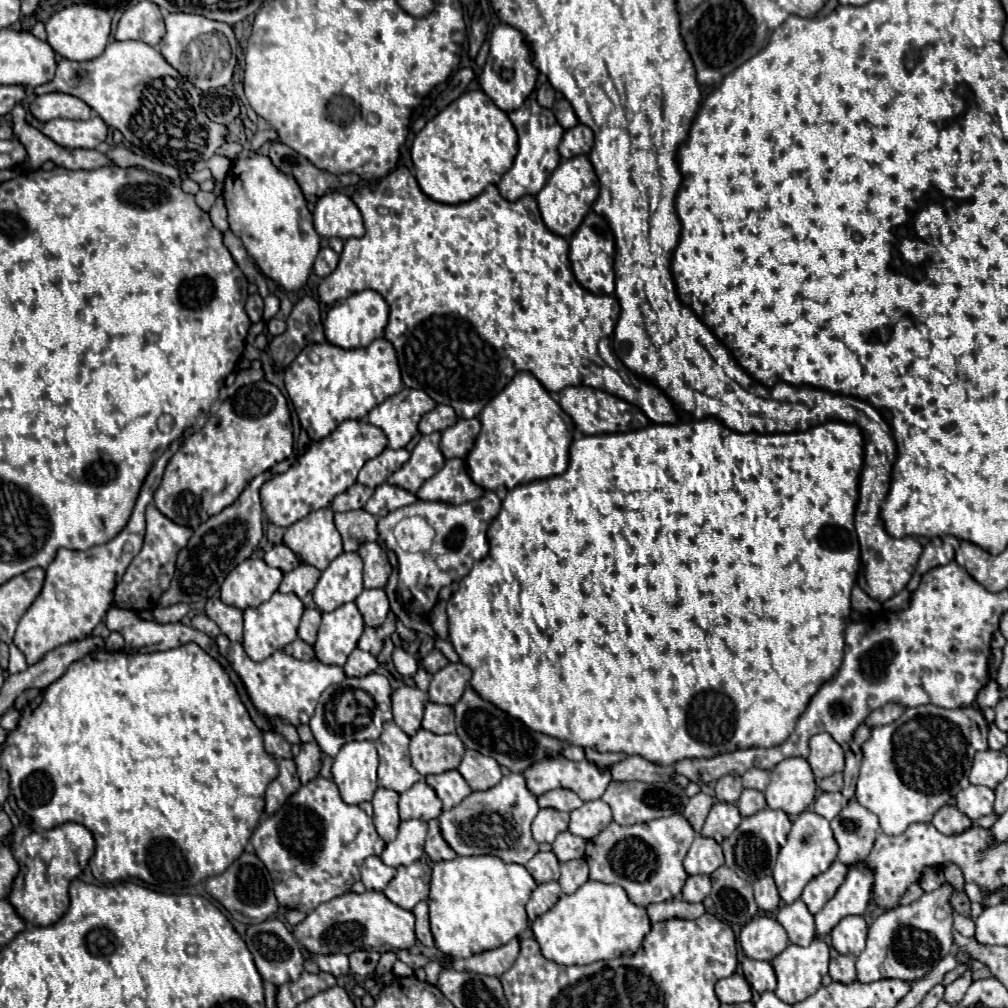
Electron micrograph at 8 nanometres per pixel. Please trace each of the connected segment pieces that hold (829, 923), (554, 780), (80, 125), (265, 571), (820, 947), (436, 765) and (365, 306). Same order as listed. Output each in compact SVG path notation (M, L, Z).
M860 862L848 868L844 884L838 888L834 898L814 916L816 920L816 934L826 936L832 928L850 914L864 914L870 902L872 890L872 870L862 868Z
M562 754L552 756L552 758L544 758L544 760L528 766L522 774L524 774L524 778L526 778L528 790L530 790L534 796L540 796L540 794L544 794L544 792L548 792L548 790L554 790L554 788L568 788L568 790L574 790L584 802L598 800L598 798L604 794L606 786L612 782L610 770L598 768L594 762L588 762L588 760L574 762L574 760L564 758Z
M96 112L88 120L50 120L42 132L64 148L96 148L108 138L108 126Z
M248 558L226 576L220 588L220 596L224 604L232 604L240 610L252 606L256 608L270 600L270 596L278 590L280 582L282 572L278 568L268 566L260 558Z
M814 938L812 944L806 948L788 944L788 948L772 960L772 968L778 978L776 996L786 1004L796 1004L812 996L822 986L822 976L828 974L828 960L830 960L830 948L820 938Z
M420 728L410 738L412 766L422 774L442 774L458 768L464 754L464 746L456 734L432 734Z
M364 290L348 296L328 310L324 318L324 336L338 348L366 348L372 340L384 336L384 324L388 324L388 304L384 304L384 298L378 292Z

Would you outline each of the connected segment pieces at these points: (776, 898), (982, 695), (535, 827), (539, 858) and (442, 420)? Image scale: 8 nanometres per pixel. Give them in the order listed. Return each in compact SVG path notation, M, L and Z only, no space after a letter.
M764 876L754 882L754 898L756 898L758 906L766 912L772 912L780 906L780 894L776 890L772 876Z
M990 680L990 682L978 692L978 698L976 698L980 710L984 710L984 708L994 708L994 706L998 704L998 700L1000 700L1000 686L998 686L996 680Z
M540 808L532 822L532 836L536 842L554 842L554 838L568 828L568 812L560 812L554 808Z
M538 852L528 864L528 872L532 872L532 878L542 884L542 882L550 882L550 880L558 880L560 872L558 872L558 858L552 852Z
M438 404L434 410L430 410L428 414L422 416L418 429L423 435L432 434L432 432L442 432L444 428L450 428L452 424L456 424L456 412L452 406L446 404Z

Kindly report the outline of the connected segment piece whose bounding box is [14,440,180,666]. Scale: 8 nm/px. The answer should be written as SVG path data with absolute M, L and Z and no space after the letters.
M176 440L154 462L154 466L150 468L150 472L144 480L144 486L138 494L138 500L136 500L136 506L134 506L134 512L132 512L128 524L114 540L110 540L108 544L102 544L102 546L94 546L86 552L68 550L68 548L58 550L54 562L46 568L46 582L44 582L40 596L34 600L34 604L22 616L16 636L14 636L14 644L26 656L26 662L30 666L40 662L44 658L44 654L48 654L50 650L54 650L62 644L86 638L106 618L106 612L110 610L112 600L114 600L114 586L117 585L116 570L126 570L142 548L144 508L150 504L154 490L160 486L166 464L178 448L180 448L180 442Z

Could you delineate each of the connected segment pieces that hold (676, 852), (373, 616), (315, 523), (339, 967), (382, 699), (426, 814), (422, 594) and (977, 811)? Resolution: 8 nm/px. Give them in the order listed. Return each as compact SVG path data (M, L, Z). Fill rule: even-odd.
M682 814L652 820L650 824L620 826L610 822L598 836L586 844L586 860L590 860L590 880L614 882L622 886L634 904L648 906L652 902L672 900L680 894L688 878L682 860L694 840L694 830Z
M364 590L356 598L356 606L364 618L364 624L370 628L382 626L382 622L386 620L386 614L390 610L384 590Z
M320 508L300 518L284 532L284 544L304 564L324 570L342 552L342 538L334 526L334 512L330 508Z
M336 954L336 956L314 956L314 960L318 962L322 972L334 974L334 976L346 976L350 974L350 964L348 964L348 956L344 954Z
M368 674L362 678L346 678L344 686L352 686L352 684L360 684L360 688L368 694L376 694L376 708L382 712L384 720L392 720L392 702L390 702L390 694L392 688L388 684L388 678L382 674Z
M424 780L416 782L410 790L400 794L400 818L402 820L432 820L438 818L442 812L442 804L440 798L436 796L436 792L432 792L432 788L428 788L428 784L424 784Z
M486 492L480 500L466 502L460 506L446 504L446 502L418 500L416 504L398 508L396 512L390 512L388 516L378 520L380 538L386 542L390 550L394 550L398 558L398 594L402 598L402 606L406 612L426 618L438 600L440 588L456 580L462 580L470 572L474 562L484 560L488 556L486 530L498 512L500 512L500 498L494 492ZM406 516L422 516L434 528L436 536L430 550L412 554L412 552L404 552L398 546L394 538L394 526Z
M968 786L956 794L956 806L972 820L982 818L994 810L994 790L986 786Z

